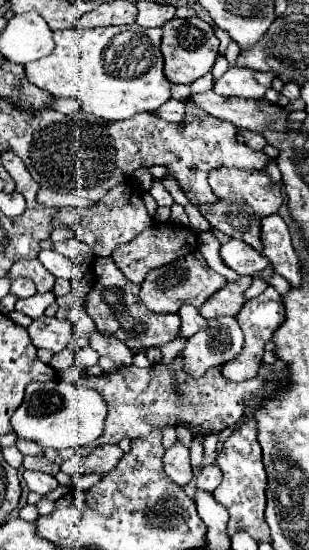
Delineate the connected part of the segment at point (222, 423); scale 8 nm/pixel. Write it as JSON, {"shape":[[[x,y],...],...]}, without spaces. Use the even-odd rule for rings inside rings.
{"shape":[[[176,358],[174,372],[170,372],[164,364],[152,364],[150,368],[136,368],[126,366],[118,368],[112,374],[100,374],[100,376],[88,376],[82,374],[80,386],[98,390],[108,406],[108,418],[102,434],[98,436],[98,442],[92,442],[90,446],[72,447],[64,450],[43,448],[44,456],[51,462],[60,465],[63,461],[78,454],[86,454],[96,446],[102,444],[118,444],[122,438],[140,438],[150,432],[162,432],[164,426],[188,426],[190,432],[220,432],[226,426],[238,428],[242,418],[246,416],[246,404],[254,400],[254,394],[262,390],[266,384],[266,374],[272,372],[270,366],[260,366],[260,374],[246,382],[230,382],[220,372],[222,366],[216,366],[208,370],[202,378],[194,380],[182,370],[182,358]],[[174,388],[180,388],[180,396],[174,394]]]}

